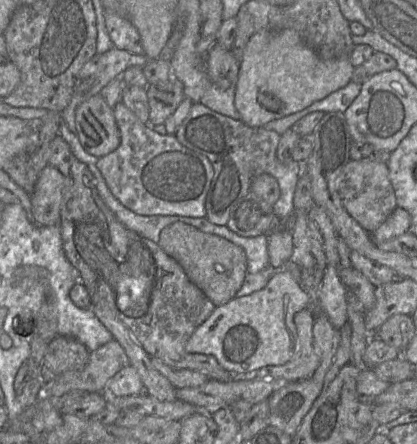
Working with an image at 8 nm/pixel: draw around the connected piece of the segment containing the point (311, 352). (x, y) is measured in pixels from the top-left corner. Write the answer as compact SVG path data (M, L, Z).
M312 308L303 309L294 316L297 329L296 351L283 365L269 365L254 373L258 379L286 379L300 381L312 376L319 365L319 357L313 346L313 323L315 314Z

